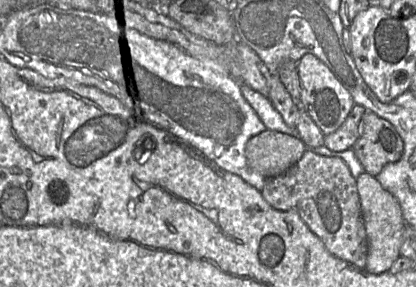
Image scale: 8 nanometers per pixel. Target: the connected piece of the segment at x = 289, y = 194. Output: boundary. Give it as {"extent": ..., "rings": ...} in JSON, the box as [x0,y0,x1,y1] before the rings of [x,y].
{"extent":[260,149,367,269],"rings":[[[306,149],[300,160],[286,172],[266,178],[260,191],[277,210],[293,210],[335,257],[360,269],[367,261],[367,234],[356,186],[347,164],[339,157],[322,156]]]}

